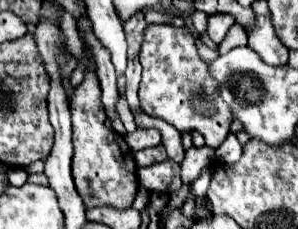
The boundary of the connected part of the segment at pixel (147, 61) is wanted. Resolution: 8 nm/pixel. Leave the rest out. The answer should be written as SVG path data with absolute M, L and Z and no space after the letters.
M149 24L143 32L139 62L143 66L139 84L143 112L173 124L179 132L201 132L207 146L219 148L229 134L233 114L219 96L221 86L217 86L217 80L209 74L207 62L201 60L191 30L187 26L175 28L169 24Z

